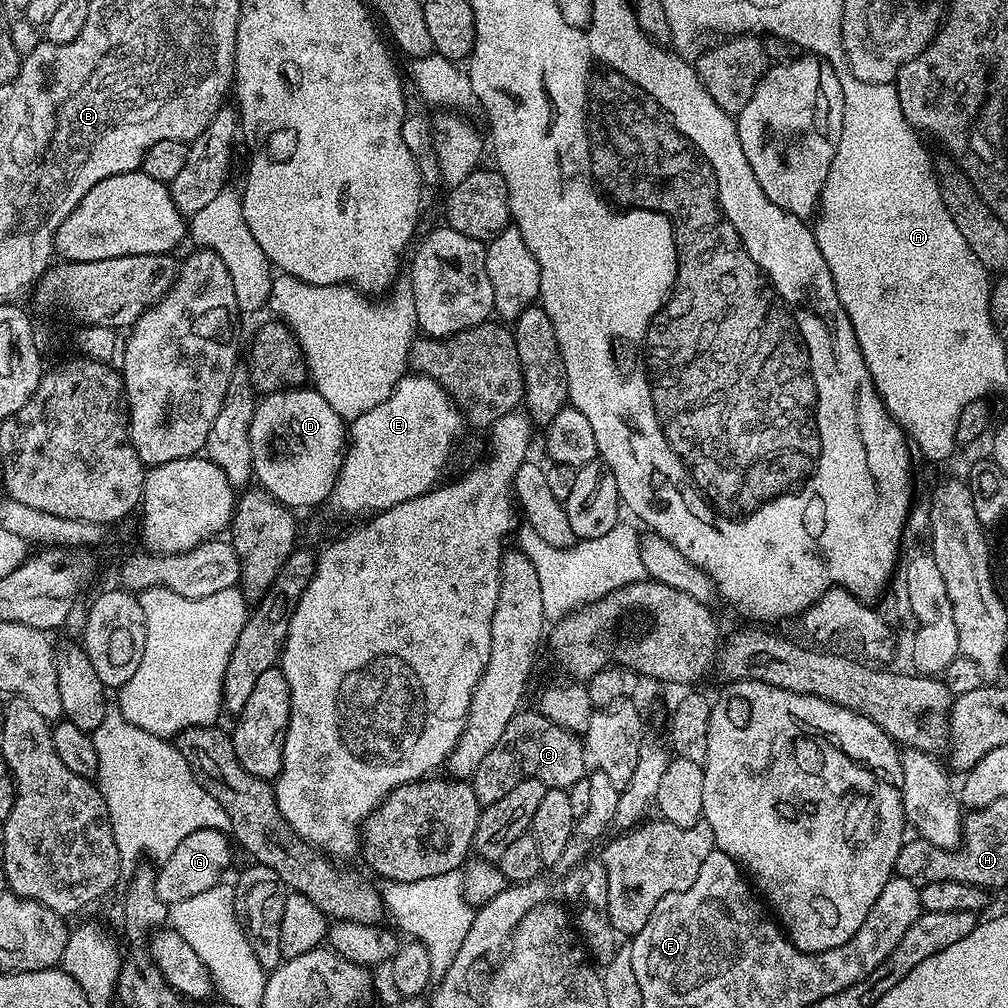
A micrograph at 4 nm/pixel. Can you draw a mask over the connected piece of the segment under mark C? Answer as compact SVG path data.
M521 710L510 718L510 726L506 726L502 738L498 738L494 750L478 762L478 770L472 772L470 783L480 805L487 806L510 794L523 780L542 782L545 789L573 788L585 779L584 762L586 764L585 741L577 733L550 722L550 718L538 710Z

